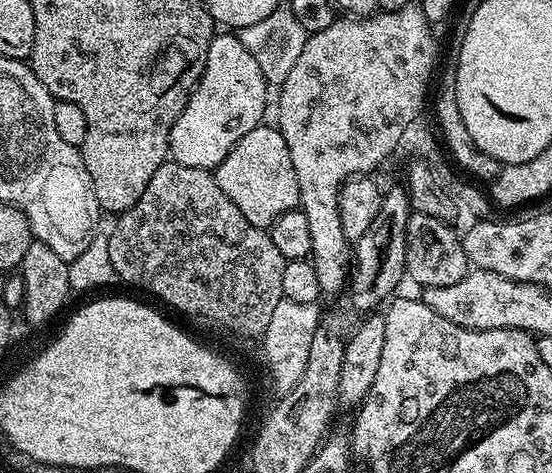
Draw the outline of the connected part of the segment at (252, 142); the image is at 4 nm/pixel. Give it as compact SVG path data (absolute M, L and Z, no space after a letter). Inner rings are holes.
M263 124L252 128L248 136L240 136L232 152L224 156L212 173L216 184L220 184L220 192L224 192L236 208L240 208L248 224L269 228L275 220L284 216L284 212L299 209L300 184L296 184L296 168L292 168L288 144L284 144L284 136L277 125Z

